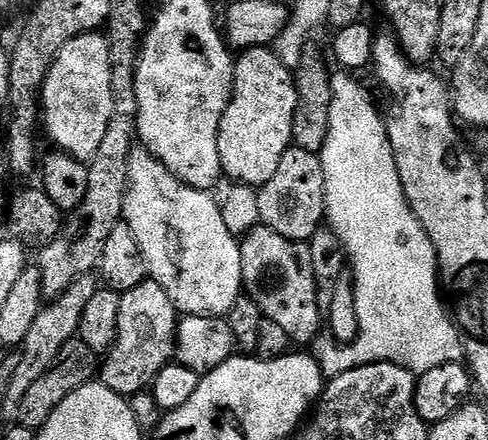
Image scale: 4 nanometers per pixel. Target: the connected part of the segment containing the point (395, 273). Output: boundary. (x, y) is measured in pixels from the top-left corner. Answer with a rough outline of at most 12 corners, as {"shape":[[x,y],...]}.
{"shape":[[332,73],[325,222],[359,334],[328,379],[462,359],[384,115]]}

